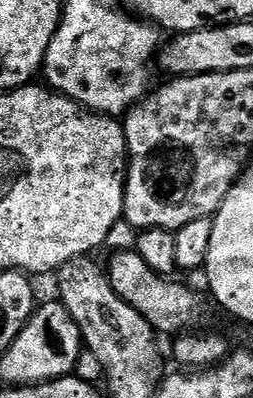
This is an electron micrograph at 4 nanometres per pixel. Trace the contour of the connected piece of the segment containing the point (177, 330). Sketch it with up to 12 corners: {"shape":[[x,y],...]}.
{"shape":[[134,249],[112,256],[117,296],[160,335],[198,327],[198,296]]}

